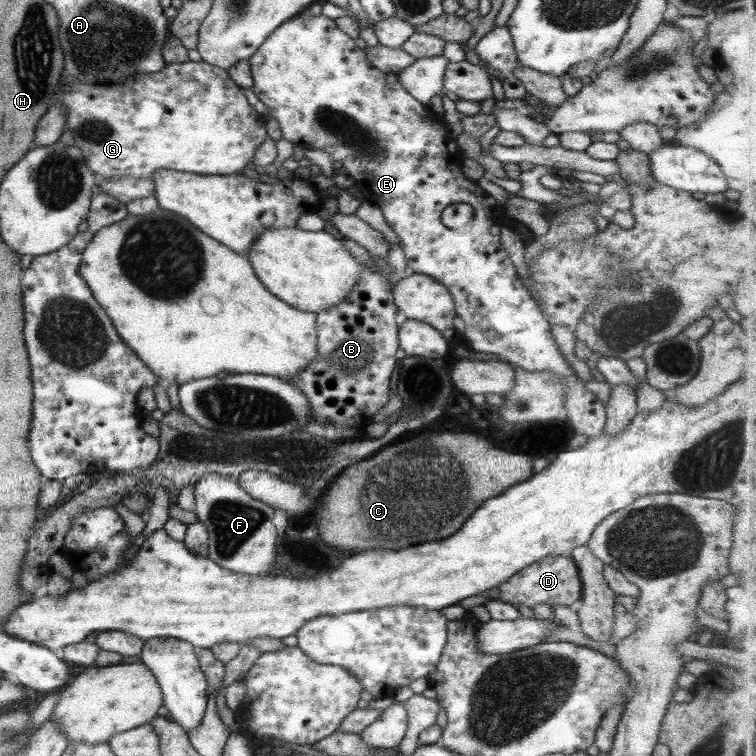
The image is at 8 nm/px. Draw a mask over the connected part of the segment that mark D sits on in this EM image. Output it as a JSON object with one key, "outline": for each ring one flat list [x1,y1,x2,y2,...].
{"outline":[[551,554,537,562,526,566,516,572,505,583,499,584,498,595,494,600,502,601,507,604,517,606,533,606,541,603,547,605,569,606,581,598,582,584,578,575,578,568,569,557]]}

